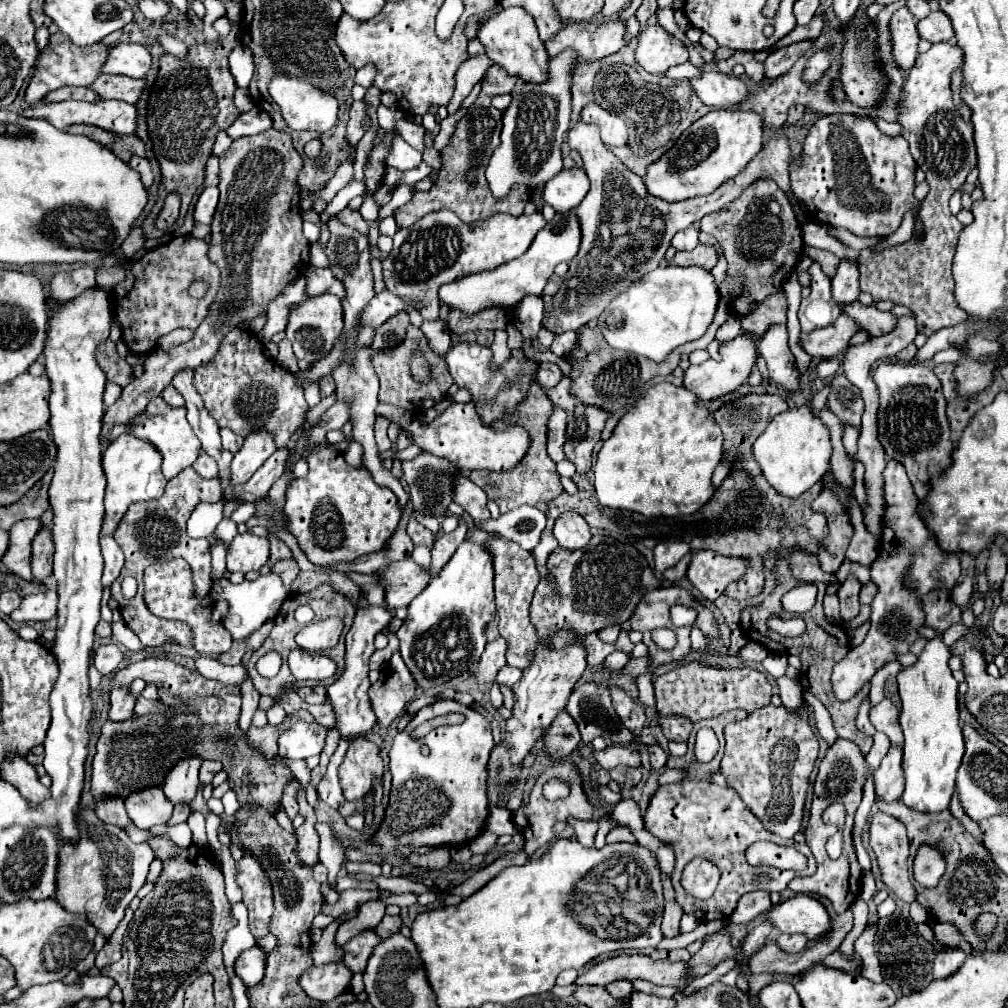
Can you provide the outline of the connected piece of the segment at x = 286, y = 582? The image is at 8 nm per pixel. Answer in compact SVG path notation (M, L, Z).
M285 560L285 562L277 562L271 566L271 572L275 572L281 580L283 580L283 586L287 592L291 592L291 584L299 572L297 568L297 562L295 560Z

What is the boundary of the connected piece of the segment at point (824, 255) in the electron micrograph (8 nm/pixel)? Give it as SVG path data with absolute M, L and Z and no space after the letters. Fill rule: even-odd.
M807 246L807 248L805 248L805 252L807 252L807 256L809 256L811 260L817 260L817 262L821 264L823 272L825 272L829 278L833 278L835 268L839 266L839 256L835 256L833 252L827 252L827 250L811 248L811 246Z

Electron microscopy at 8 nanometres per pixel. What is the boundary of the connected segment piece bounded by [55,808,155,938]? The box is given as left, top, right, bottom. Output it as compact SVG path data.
M83 808L79 818L79 840L59 844L55 898L65 910L85 914L87 920L109 938L123 920L129 902L143 888L153 858L149 844L131 842L119 826L105 824L91 808Z

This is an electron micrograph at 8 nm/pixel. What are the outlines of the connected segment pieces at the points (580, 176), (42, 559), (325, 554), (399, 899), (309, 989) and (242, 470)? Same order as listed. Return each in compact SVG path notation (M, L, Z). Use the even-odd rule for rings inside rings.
M583 168L561 170L555 180L545 184L545 202L551 204L557 212L567 212L579 206L579 202L589 192L589 178Z
M43 526L33 540L31 570L33 570L33 580L37 580L39 584L43 584L43 580L53 574L53 540L51 540L51 530L47 526Z
M335 402L321 414L319 424L307 432L307 446L301 454L301 458L309 464L309 474L303 478L293 478L285 494L289 530L297 538L307 558L321 566L379 552L389 536L397 530L401 518L395 494L389 488L375 484L367 468L355 468L347 464L339 448L325 440L329 430L337 430L345 422L347 408L343 408L343 404Z
M393 894L389 898L383 898L385 904L397 904L401 908L407 908L407 906L413 906L415 904L415 894Z
M343 962L323 964L305 970L301 976L301 986L311 998L329 1002L351 988L351 978L353 972Z
M255 432L247 436L243 448L235 454L231 462L231 480L229 480L231 486L245 484L273 452L275 452L275 444L267 432Z

